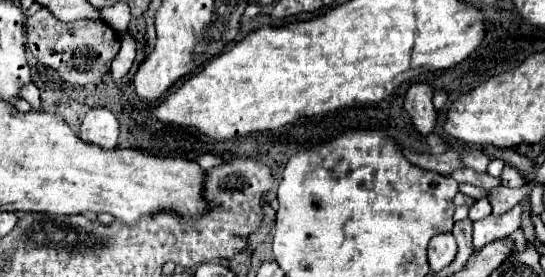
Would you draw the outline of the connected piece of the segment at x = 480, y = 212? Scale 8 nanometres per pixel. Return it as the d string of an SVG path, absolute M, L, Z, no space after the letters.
M480 198L480 200L476 200L476 204L470 208L470 220L472 222L476 222L476 220L482 220L482 218L486 218L486 216L490 216L492 214L492 204L490 204L490 200L488 198Z

